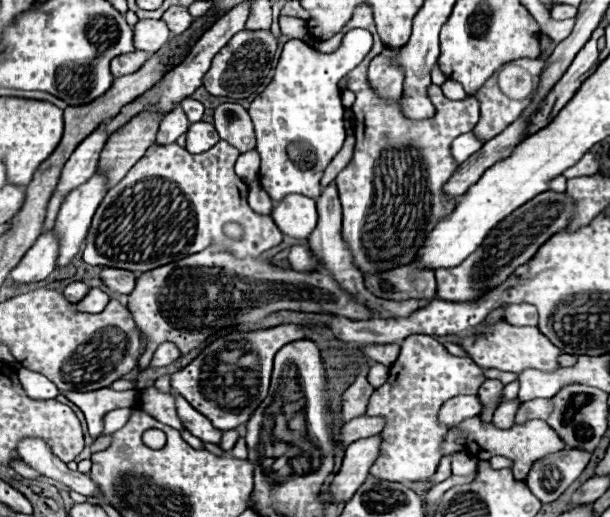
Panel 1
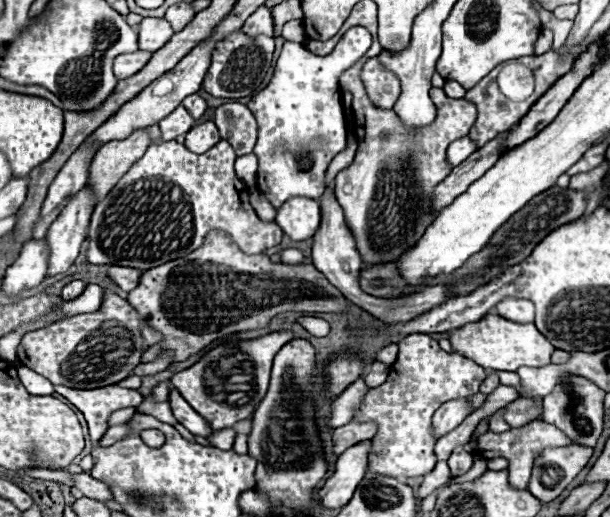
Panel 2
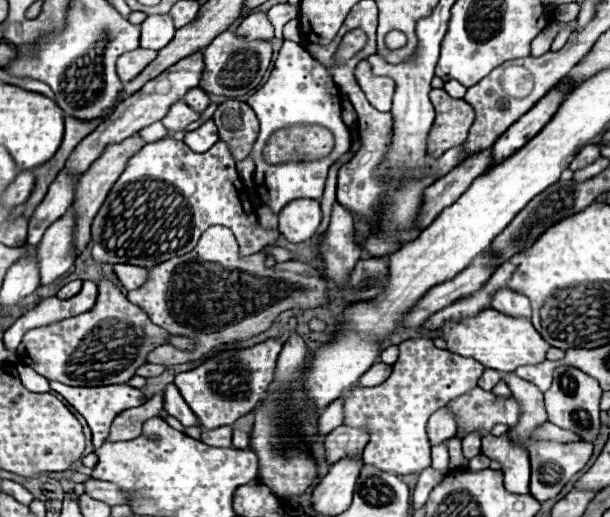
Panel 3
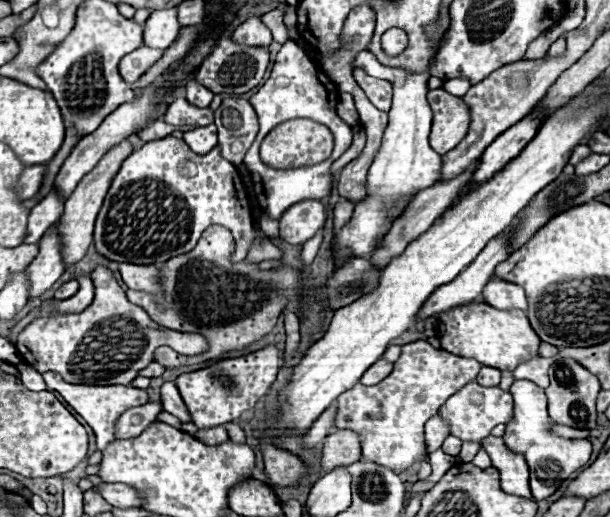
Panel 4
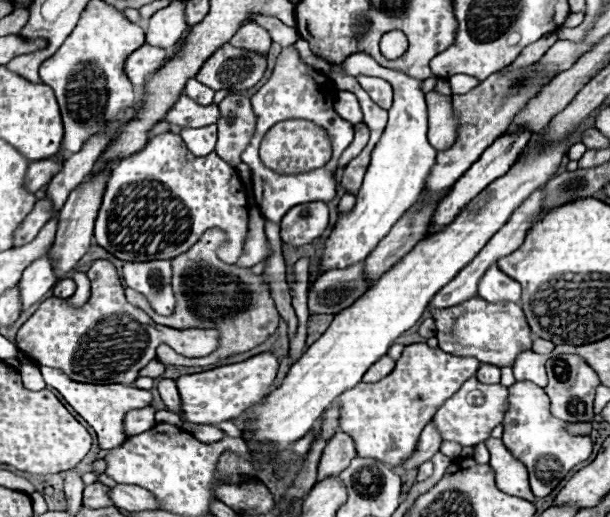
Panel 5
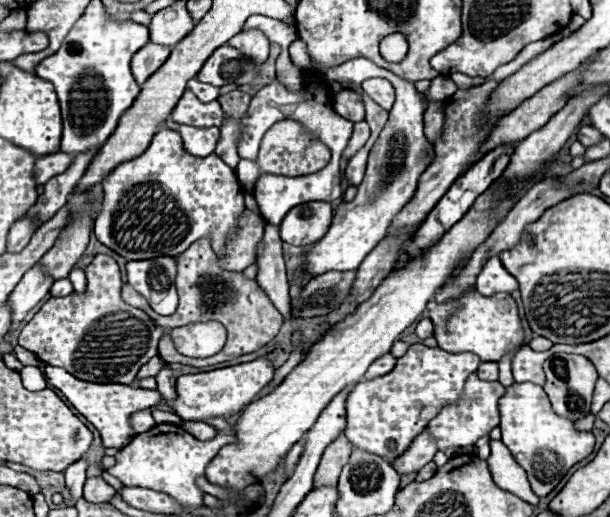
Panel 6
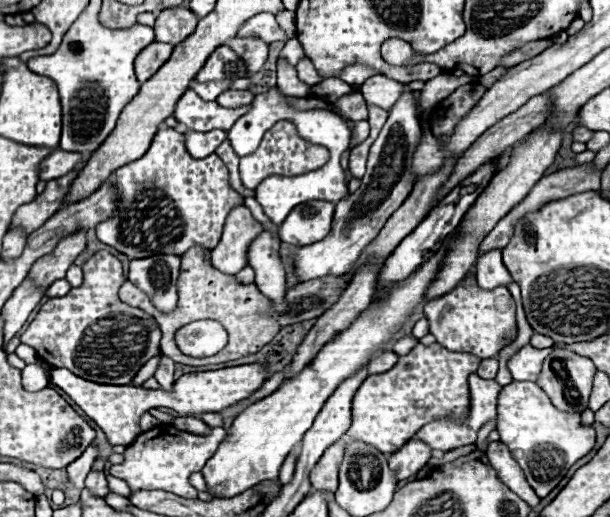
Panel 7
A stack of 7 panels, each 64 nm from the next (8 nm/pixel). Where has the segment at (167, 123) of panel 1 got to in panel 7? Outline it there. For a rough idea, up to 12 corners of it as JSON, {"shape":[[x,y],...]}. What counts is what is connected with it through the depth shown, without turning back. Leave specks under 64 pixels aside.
{"shape":[[186,90],[174,118],[188,130],[230,130],[250,110],[222,108]]}

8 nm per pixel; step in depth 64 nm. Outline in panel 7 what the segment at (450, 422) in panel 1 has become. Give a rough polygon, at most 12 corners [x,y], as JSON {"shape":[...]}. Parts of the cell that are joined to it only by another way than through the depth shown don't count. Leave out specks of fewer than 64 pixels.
{"shape":[[410,440],[390,456],[398,480],[418,474],[432,456],[430,446]]}

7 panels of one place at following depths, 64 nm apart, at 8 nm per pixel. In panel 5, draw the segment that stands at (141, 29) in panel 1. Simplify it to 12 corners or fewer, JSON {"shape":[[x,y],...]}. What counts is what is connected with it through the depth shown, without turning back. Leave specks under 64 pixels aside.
{"shape":[[172,2],[150,18],[148,44],[172,50],[186,26],[182,6]]}

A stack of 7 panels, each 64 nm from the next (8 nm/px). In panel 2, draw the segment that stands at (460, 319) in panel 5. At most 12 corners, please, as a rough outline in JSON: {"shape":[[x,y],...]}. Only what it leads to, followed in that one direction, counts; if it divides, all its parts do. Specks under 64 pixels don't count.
{"shape":[[498,314],[448,332],[486,370],[546,366],[554,346],[534,324]]}

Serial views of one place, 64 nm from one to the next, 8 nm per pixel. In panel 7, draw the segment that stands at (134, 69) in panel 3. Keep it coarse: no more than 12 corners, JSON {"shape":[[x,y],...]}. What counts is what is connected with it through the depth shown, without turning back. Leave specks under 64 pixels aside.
{"shape":[[146,46],[134,62],[146,82],[170,58],[172,46]]}

